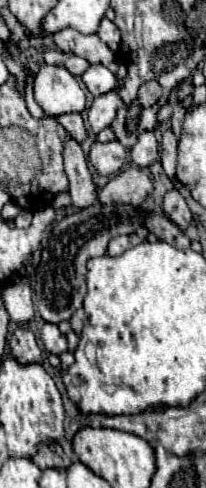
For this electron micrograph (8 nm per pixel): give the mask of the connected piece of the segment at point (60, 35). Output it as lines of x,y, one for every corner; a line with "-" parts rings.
63,29
55,33
55,43
61,51
65,53
75,53
83,59
89,61
89,65
109,65
111,61
115,61
115,53
111,53
111,49
107,49
107,45
103,45
103,41
99,41
99,35
83,35
77,29

